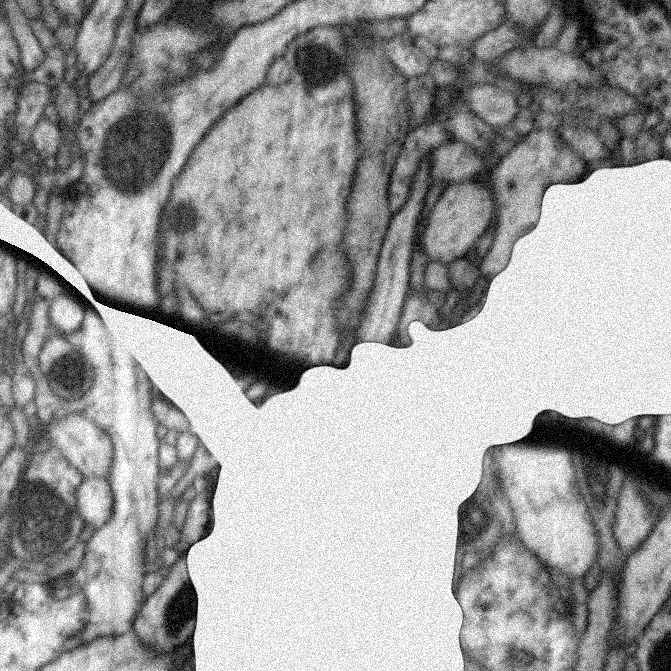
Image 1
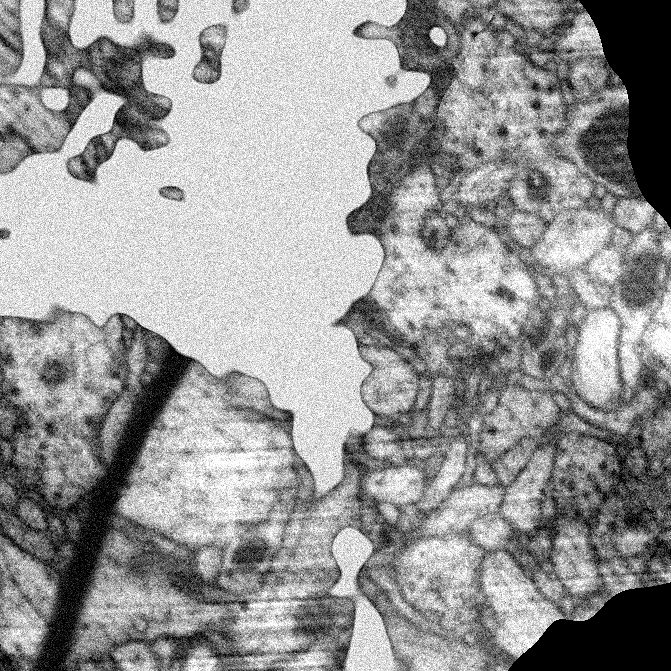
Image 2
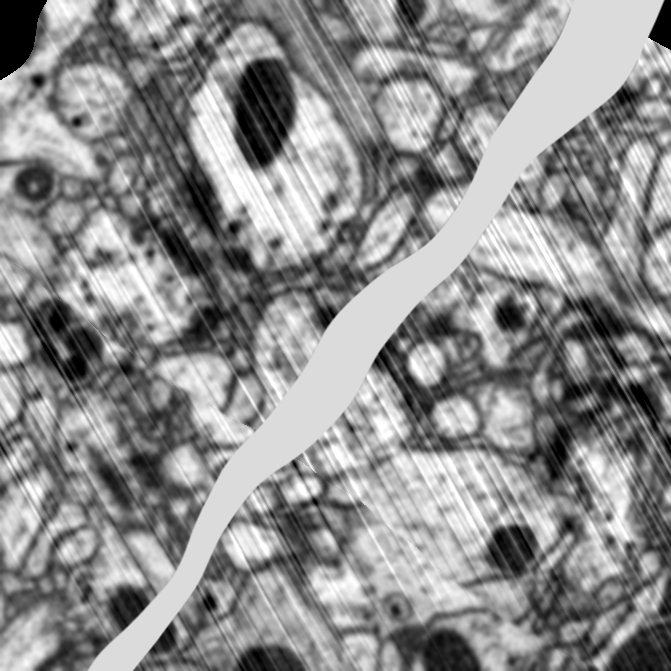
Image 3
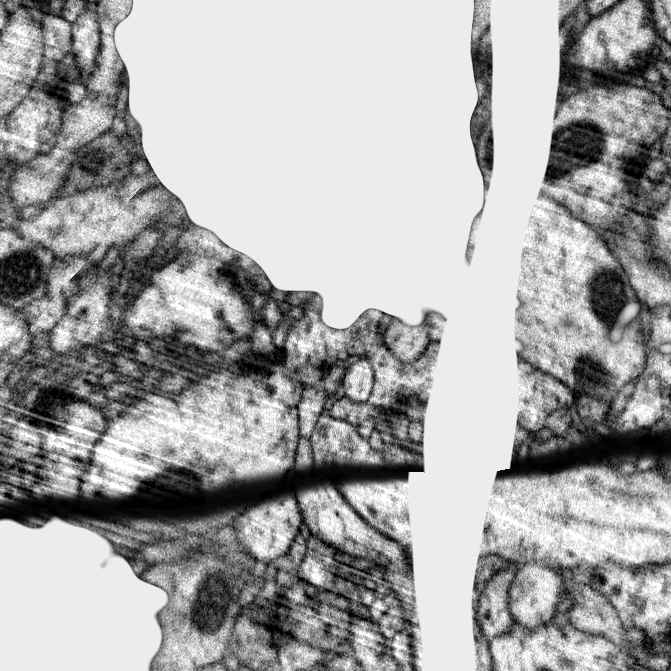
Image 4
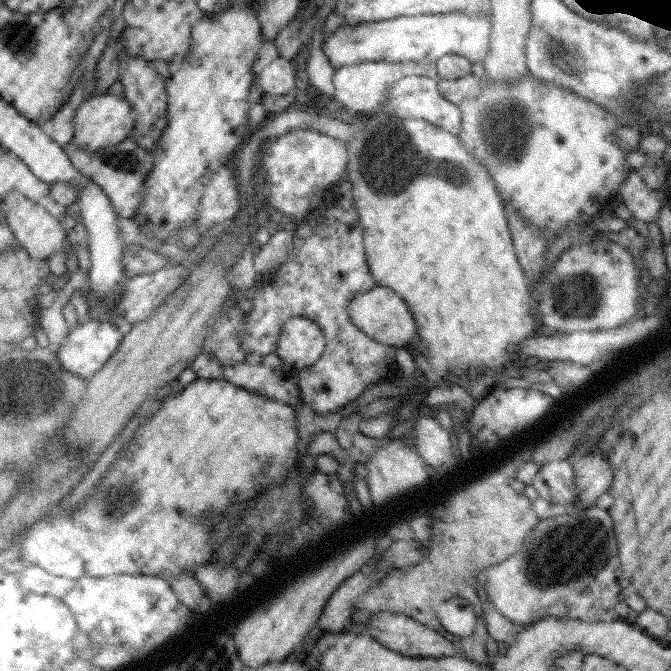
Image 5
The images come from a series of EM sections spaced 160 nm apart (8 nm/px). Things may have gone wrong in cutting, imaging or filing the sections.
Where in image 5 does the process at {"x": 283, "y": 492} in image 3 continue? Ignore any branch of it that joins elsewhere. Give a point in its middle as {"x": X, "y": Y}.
{"x": 432, "y": 444}

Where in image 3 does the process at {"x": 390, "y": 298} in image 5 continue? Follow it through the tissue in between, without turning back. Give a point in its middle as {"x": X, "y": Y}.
{"x": 455, "y": 415}

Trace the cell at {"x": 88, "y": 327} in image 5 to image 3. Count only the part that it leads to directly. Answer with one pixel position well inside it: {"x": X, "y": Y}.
{"x": 411, "y": 108}

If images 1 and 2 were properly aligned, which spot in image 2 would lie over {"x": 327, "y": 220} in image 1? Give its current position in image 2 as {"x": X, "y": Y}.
{"x": 260, "y": 418}

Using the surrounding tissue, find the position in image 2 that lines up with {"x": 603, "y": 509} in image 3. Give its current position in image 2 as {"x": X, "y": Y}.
{"x": 46, "y": 411}

